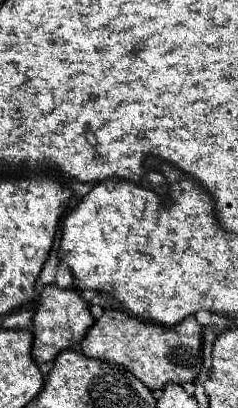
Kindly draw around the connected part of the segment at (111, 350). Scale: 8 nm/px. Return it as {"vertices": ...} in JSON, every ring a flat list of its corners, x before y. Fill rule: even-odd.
{"vertices":[[107,308,81,340,81,352,89,358,115,362,133,372,149,390,161,390,167,382,185,384,197,378,201,364,201,328,195,316,187,316,177,326,161,326,145,324,121,310]]}

